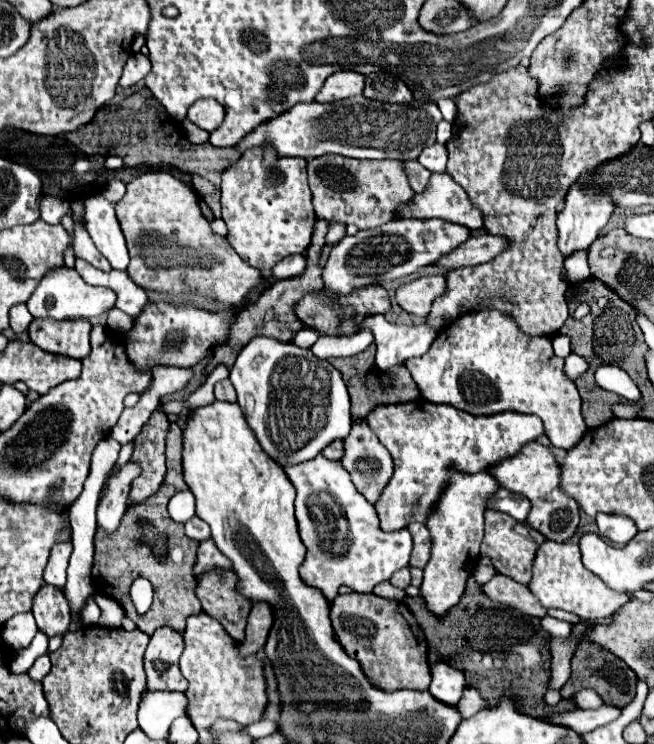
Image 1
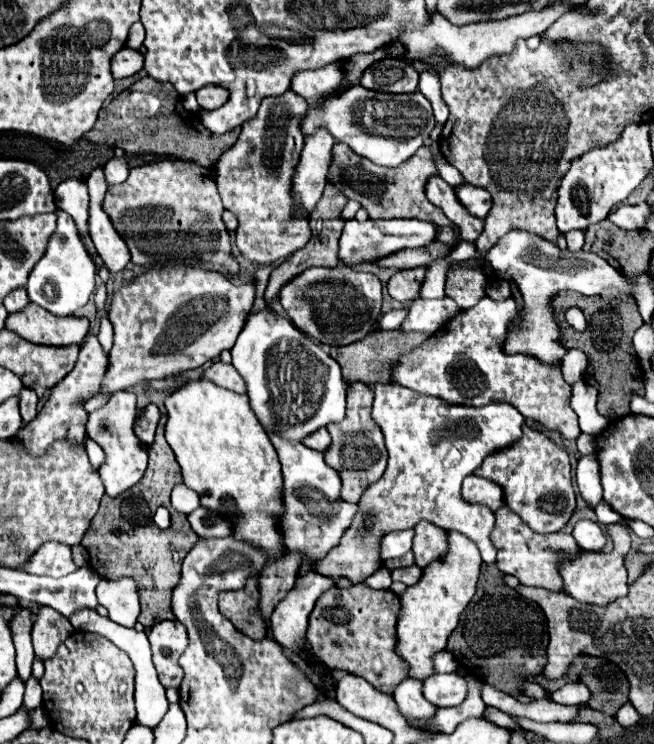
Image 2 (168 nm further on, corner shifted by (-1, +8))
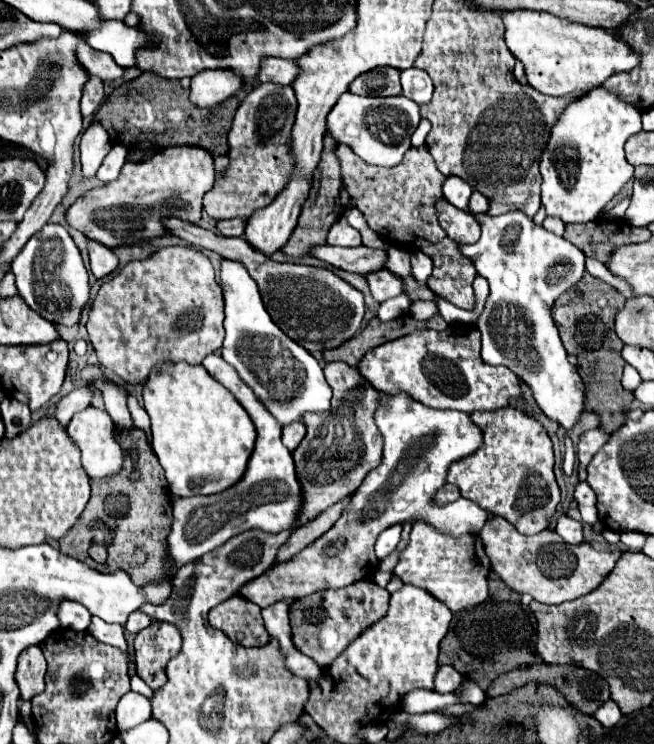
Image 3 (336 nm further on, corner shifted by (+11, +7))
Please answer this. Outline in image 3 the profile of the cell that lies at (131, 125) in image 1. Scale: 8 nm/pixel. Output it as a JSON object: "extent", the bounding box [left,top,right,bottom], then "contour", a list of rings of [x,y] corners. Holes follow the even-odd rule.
{"extent":[94,73,240,157],"contour":[[[142,73],[140,77],[116,87],[102,103],[102,107],[112,109],[100,109],[94,119],[104,123],[112,135],[112,143],[152,151],[160,151],[168,145],[198,145],[216,157],[228,153],[228,131],[238,105],[240,99],[230,97],[214,109],[200,109],[190,103],[188,89],[184,89],[180,81],[162,79],[154,73]]]}

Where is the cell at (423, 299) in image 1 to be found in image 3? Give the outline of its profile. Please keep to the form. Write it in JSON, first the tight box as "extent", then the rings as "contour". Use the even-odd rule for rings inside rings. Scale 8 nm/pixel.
{"extent":[366,269,402,303],"contour":[[[380,269],[380,271],[374,271],[374,273],[368,273],[366,275],[366,281],[370,285],[370,293],[372,297],[382,303],[390,297],[396,297],[402,293],[402,283],[400,279],[396,279],[392,273],[388,273],[386,269]]]}

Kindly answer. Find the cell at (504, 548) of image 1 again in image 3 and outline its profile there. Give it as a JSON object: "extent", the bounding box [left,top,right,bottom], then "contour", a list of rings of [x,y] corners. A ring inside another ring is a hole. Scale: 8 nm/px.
{"extent":[480,517,622,605],"contour":[[[502,517],[488,519],[484,529],[480,531],[480,539],[490,557],[492,571],[498,573],[504,583],[516,593],[530,593],[536,601],[546,605],[560,605],[588,595],[604,581],[604,577],[614,569],[616,561],[622,555],[622,549],[596,551],[590,543],[568,545],[550,529],[526,537]]]}

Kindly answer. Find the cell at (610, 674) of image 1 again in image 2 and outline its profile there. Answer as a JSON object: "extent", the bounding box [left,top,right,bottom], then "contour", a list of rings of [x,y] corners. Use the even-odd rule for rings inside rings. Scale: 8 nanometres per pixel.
{"extent":[540,654,628,716],"contour":[[[580,654],[574,658],[564,678],[554,682],[540,682],[540,686],[546,688],[548,694],[552,694],[570,682],[584,682],[592,692],[588,706],[606,712],[608,716],[616,716],[620,706],[628,702],[628,678],[610,660]]]}

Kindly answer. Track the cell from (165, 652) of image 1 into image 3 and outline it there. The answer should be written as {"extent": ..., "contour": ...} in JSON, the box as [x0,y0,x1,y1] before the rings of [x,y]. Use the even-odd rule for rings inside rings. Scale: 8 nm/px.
{"extent":[134,621,182,689],"contour":[[[154,621],[142,629],[134,641],[134,661],[138,677],[150,687],[160,689],[166,683],[166,663],[178,655],[182,635],[172,623]]]}

